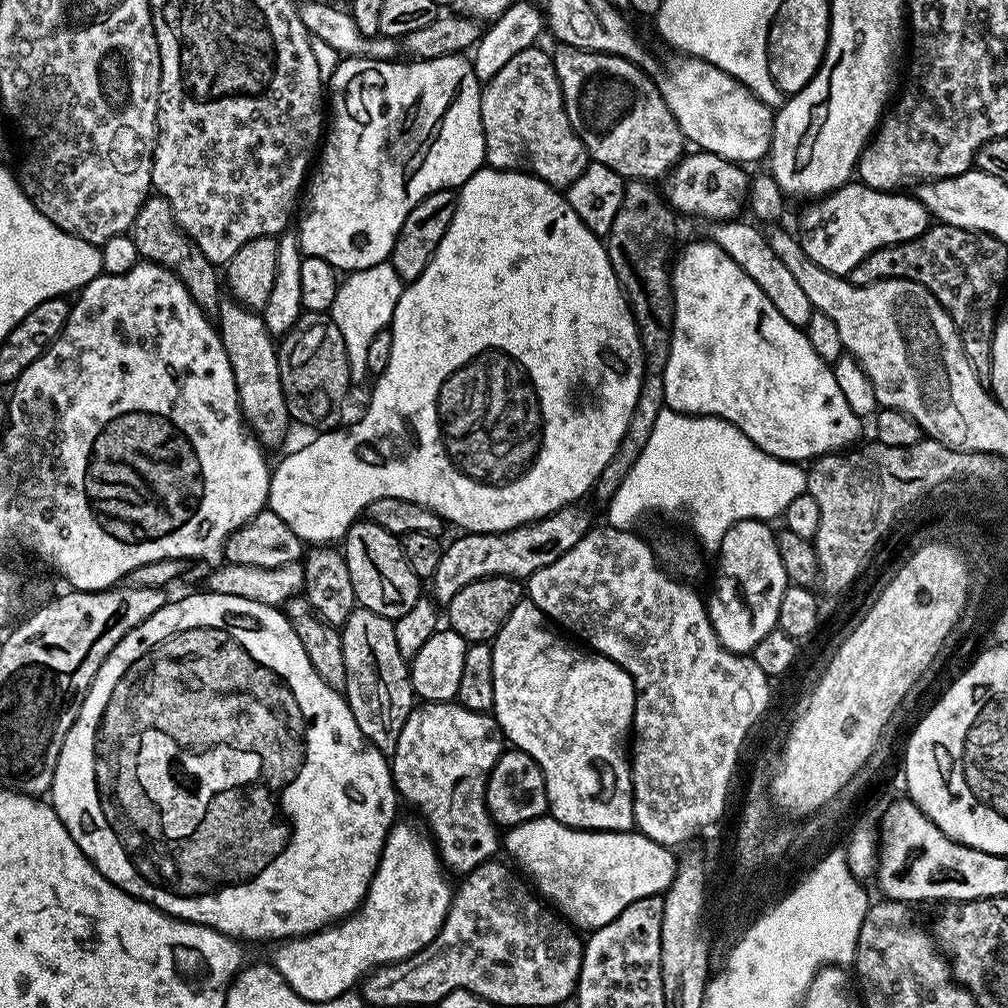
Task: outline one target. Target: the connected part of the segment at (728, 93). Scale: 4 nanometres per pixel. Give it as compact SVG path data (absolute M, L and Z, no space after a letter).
M680 54L673 57L665 62L655 82L685 141L744 166L751 160L760 160L763 156L765 159L772 147L773 109L767 108L742 82L718 70L718 66Z

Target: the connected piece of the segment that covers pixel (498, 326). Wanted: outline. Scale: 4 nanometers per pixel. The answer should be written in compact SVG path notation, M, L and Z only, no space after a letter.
M487 166L479 168L459 188L456 197L454 218L450 222L446 234L442 234L442 242L438 242L438 250L434 250L434 258L430 258L426 270L422 270L422 274L418 279L411 281L405 287L404 293L398 298L398 306L392 315L390 327L392 329L390 362L386 366L386 370L375 377L376 385L372 388L372 397L368 400L368 409L365 410L364 417L349 432L324 432L321 436L314 437L309 444L304 444L297 452L290 453L277 468L275 465L271 469L270 479L268 481L267 507L274 514L278 514L278 518L282 518L282 522L286 522L286 526L290 526L290 530L294 530L294 534L298 534L298 538L303 540L305 545L328 546L333 542L343 541L346 522L352 522L357 519L358 513L354 509L344 508L344 483L348 480L348 472L344 469L344 464L356 464L356 500L358 503L363 504L363 506L368 506L373 500L386 498L387 496L393 496L396 499L406 499L412 503L423 504L425 507L431 508L437 515L443 517L449 525L451 523L457 524L460 530L463 530L465 533L509 532L523 524L532 524L536 520L541 520L544 516L554 514L559 508L567 508L575 505L577 502L583 501L580 499L587 492L589 495L595 489L597 478L602 474L602 470L606 470L606 462L610 462L610 458L614 458L614 450L618 450L618 442L622 442L622 434L626 434L626 426L630 422L630 414L634 414L634 402L638 402L638 394L640 393L642 378L644 377L644 355L642 354L640 335L636 329L636 322L632 317L628 299L625 298L624 291L620 289L618 278L610 266L610 258L608 257L605 241L601 237L595 236L584 225L582 218L578 218L578 214L574 214L567 195L563 191L554 189L546 182L539 180L536 176L528 176L525 172L503 172L497 168Z

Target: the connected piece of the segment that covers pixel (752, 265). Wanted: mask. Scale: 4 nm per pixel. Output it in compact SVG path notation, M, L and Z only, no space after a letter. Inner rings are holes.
M742 221L711 223L709 239L719 248L726 250L726 254L730 255L730 258L737 262L738 266L754 279L754 282L758 283L759 288L763 290L770 302L774 303L774 308L788 322L799 328L807 327L814 309L807 295L803 293L802 286L795 281L794 274L779 261L774 250L770 249L770 244L766 242L763 231L759 227L756 228Z

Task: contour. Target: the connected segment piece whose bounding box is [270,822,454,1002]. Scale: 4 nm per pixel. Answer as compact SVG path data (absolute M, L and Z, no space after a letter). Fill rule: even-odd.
M397 822L388 831L384 852L380 855L380 865L376 867L376 873L372 876L359 909L343 920L329 924L321 932L293 936L290 940L277 943L276 953L270 957L270 963L299 996L310 1002L326 1002L338 998L343 992L351 992L373 968L410 958L418 954L423 945L434 942L442 930L448 908L452 905L454 888L448 885L448 879L449 873L431 835L424 830L419 832L412 824Z

